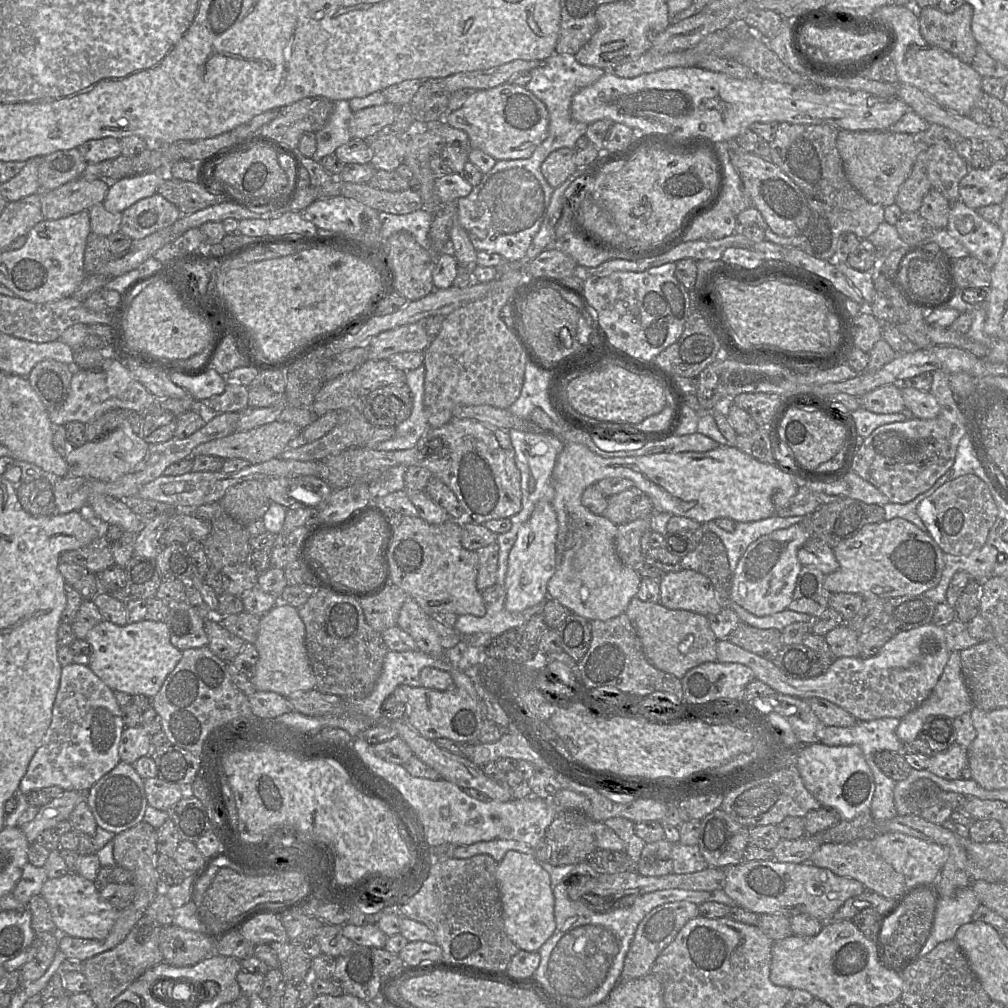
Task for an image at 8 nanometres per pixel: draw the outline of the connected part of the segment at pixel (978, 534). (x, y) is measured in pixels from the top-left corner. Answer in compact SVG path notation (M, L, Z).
M965 474L945 482L924 498L917 505L916 513L944 553L968 555L986 543L998 509L987 484L974 474Z

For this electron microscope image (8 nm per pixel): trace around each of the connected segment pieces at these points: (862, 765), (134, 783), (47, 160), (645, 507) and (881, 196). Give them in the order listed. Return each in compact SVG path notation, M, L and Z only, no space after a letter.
M820 742L805 745L797 755L797 769L806 789L822 807L837 811L841 820L850 821L870 811L875 782L859 746L827 746Z
M121 760L87 791L85 801L89 805L97 825L115 835L142 822L148 806L144 780L136 772L133 765Z
M78 148L60 150L41 158L38 177L41 190L52 190L79 178L88 162Z
M634 486L609 497L602 515L618 526L654 513L656 512L649 496Z
M839 130L836 146L845 175L853 188L870 203L883 207L895 203L898 191L908 177L919 153L916 136L890 130Z

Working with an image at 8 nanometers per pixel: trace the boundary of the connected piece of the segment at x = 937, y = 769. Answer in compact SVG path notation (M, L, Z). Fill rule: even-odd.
M956 742L947 750L929 757L927 769L935 775L947 779L962 779L961 772L968 767L968 751Z

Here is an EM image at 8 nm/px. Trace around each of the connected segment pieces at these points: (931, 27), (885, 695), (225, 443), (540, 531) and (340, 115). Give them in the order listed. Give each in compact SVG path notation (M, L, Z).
M965 2L952 13L945 13L937 6L916 10L922 37L930 45L941 48L971 65L978 46L971 29L972 6Z
M933 623L893 635L874 656L835 658L826 672L809 679L789 677L773 661L749 652L728 639L718 640L716 653L719 663L740 663L748 666L755 679L767 684L776 693L800 699L826 699L849 712L857 721L883 717L901 719L916 709L937 684L950 656L944 628Z
M273 421L247 431L236 430L230 435L218 438L198 445L191 452L188 458L194 458L199 455L218 456L223 459L243 458L251 464L258 464L279 457L279 455L288 447L289 442L296 438L302 429L289 422Z
M539 501L529 519L522 524L508 557L504 588L505 608L519 613L543 602L547 597L547 584L556 571L556 537L558 521L550 502Z
M348 100L334 102L328 122L321 130L315 132L317 148L312 159L320 162L324 156L335 153L339 146L352 139L348 129L352 115Z

